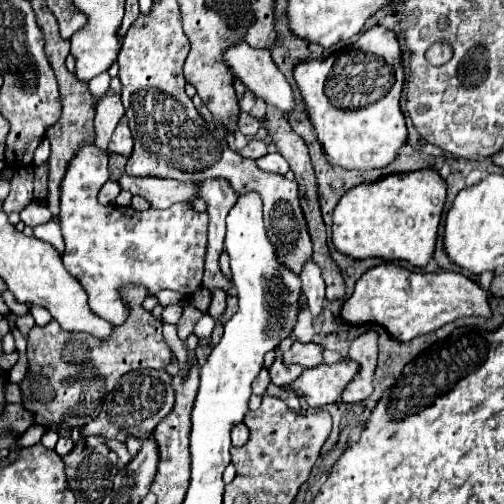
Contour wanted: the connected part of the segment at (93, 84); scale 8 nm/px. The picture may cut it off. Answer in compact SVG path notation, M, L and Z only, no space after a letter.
M102 72L98 76L94 76L92 80L88 80L88 88L92 92L92 96L102 96L110 86L110 74Z

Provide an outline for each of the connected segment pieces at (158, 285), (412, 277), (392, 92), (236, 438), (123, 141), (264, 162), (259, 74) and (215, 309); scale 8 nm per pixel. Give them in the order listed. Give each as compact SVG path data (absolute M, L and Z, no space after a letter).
M96 144L80 146L68 162L60 184L58 224L66 244L62 256L66 270L86 288L90 308L118 326L128 318L128 304L120 296L122 288L140 284L150 294L168 288L190 296L202 284L208 248L208 216L206 212L194 212L188 204L172 204L166 210L148 208L144 212L130 206L102 205L96 196L106 180L108 154Z
M380 264L368 270L354 288L354 294L342 306L342 318L348 324L380 324L394 340L412 340L422 334L436 332L448 322L468 316L492 316L490 292L478 282L458 272L422 274L410 272L396 264Z
M372 26L354 44L332 52L324 60L308 60L294 68L294 80L304 96L306 112L316 128L330 164L344 170L372 170L388 166L408 140L406 120L400 110L400 96L404 88L404 62L398 38L384 26Z
M244 424L234 426L234 432L232 432L232 446L240 448L240 446L244 446L248 440L250 440L250 430L248 430Z
M122 116L118 126L116 126L116 130L114 130L114 134L112 134L108 150L116 152L116 154L122 154L122 156L130 156L132 146L134 146L134 140L132 140L132 134L128 130L128 118Z
M270 148L266 156L258 158L256 164L258 164L258 168L262 168L262 170L276 172L276 174L282 174L282 176L290 170L290 168L288 168L288 162L282 160L282 154L280 154L278 150L274 150L274 148Z
M236 44L226 52L226 64L230 64L238 80L242 80L244 86L264 104L276 106L284 114L294 110L294 92L268 50L254 50L246 44Z
M214 288L212 290L212 304L210 304L210 310L208 310L208 314L214 318L214 322L216 324L220 324L220 320L222 320L222 314L224 314L224 310L226 310L226 292L222 290L222 288Z

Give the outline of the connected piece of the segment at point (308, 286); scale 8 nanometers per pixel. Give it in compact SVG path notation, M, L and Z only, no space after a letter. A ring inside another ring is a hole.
M314 262L306 264L300 280L302 280L302 292L308 302L308 310L312 312L314 318L318 318L324 306L324 280L320 276L320 268Z

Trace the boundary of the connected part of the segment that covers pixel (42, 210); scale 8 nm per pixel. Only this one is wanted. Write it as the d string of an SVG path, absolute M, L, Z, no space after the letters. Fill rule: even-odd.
M30 202L22 212L20 212L20 220L28 226L28 228L36 228L40 224L46 224L52 220L50 210L46 208L46 204L34 204Z

